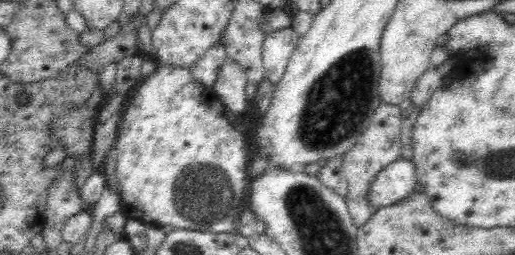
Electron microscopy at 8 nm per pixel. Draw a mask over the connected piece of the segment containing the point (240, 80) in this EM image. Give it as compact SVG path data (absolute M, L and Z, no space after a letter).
M225 60L219 78L213 86L213 91L225 105L230 115L238 116L247 112L249 99L247 99L248 78L244 70L234 62Z

